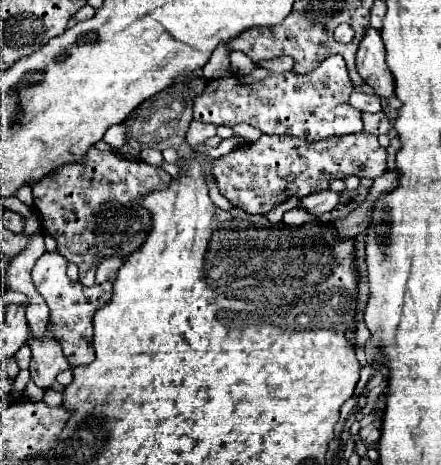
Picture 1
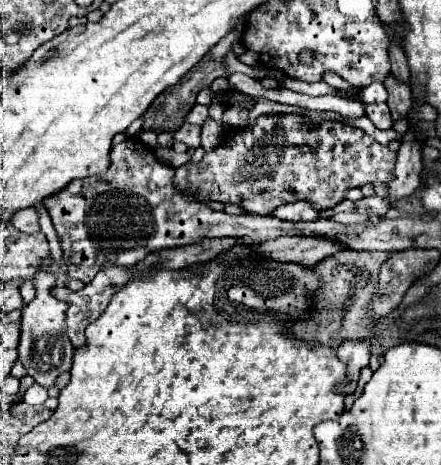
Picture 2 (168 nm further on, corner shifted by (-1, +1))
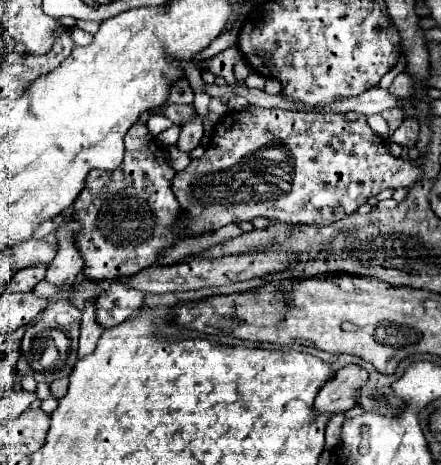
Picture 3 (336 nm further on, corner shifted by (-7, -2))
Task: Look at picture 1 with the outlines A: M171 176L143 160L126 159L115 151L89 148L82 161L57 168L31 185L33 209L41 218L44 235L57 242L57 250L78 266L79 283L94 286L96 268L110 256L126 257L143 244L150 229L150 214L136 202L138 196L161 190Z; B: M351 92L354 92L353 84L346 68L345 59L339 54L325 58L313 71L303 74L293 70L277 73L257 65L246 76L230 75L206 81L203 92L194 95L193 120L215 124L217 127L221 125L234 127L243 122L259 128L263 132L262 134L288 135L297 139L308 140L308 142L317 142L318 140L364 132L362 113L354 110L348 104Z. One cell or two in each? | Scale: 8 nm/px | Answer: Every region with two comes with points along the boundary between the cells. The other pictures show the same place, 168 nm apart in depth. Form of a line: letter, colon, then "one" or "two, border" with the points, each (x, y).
A: one
B: one

